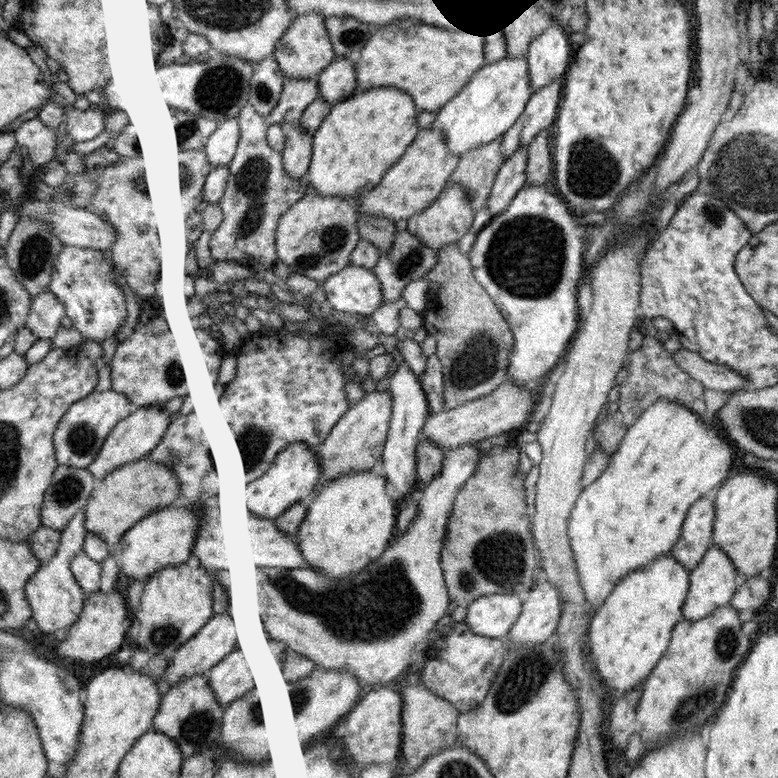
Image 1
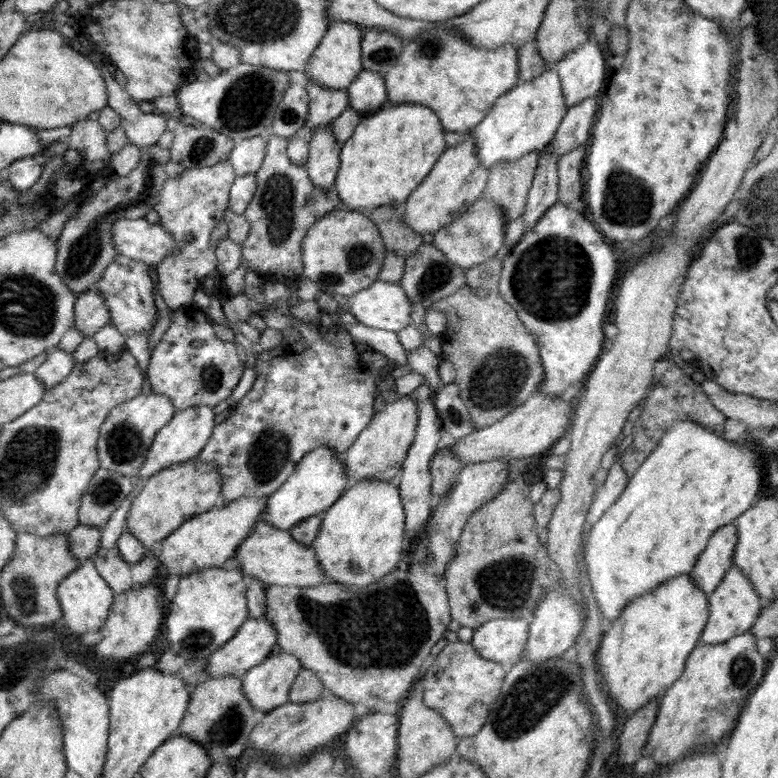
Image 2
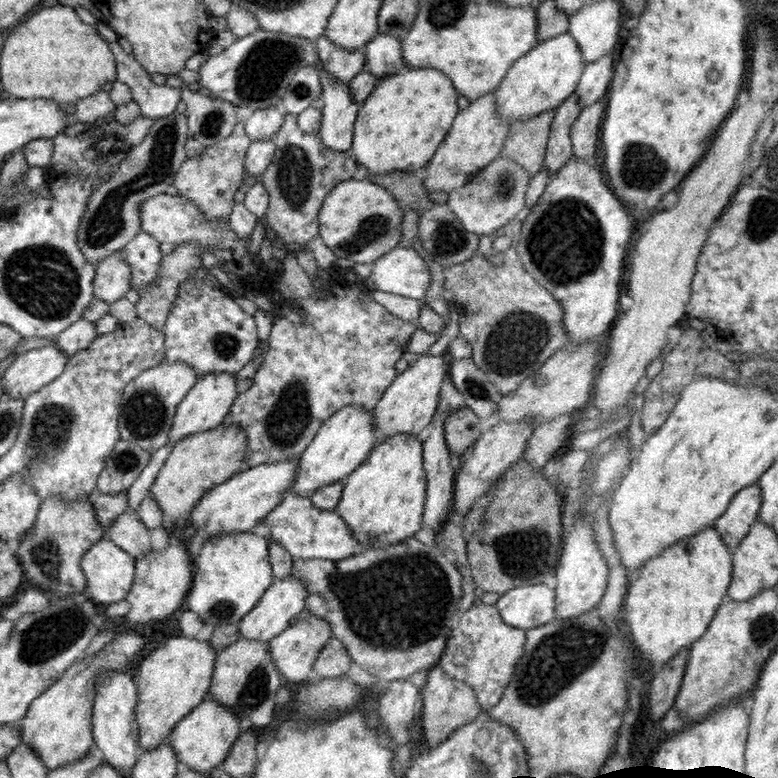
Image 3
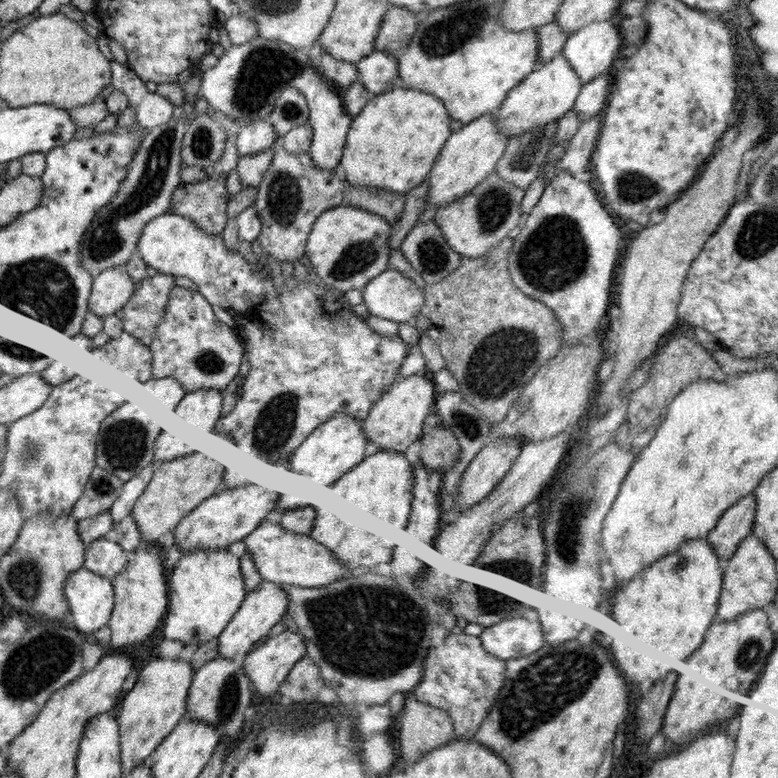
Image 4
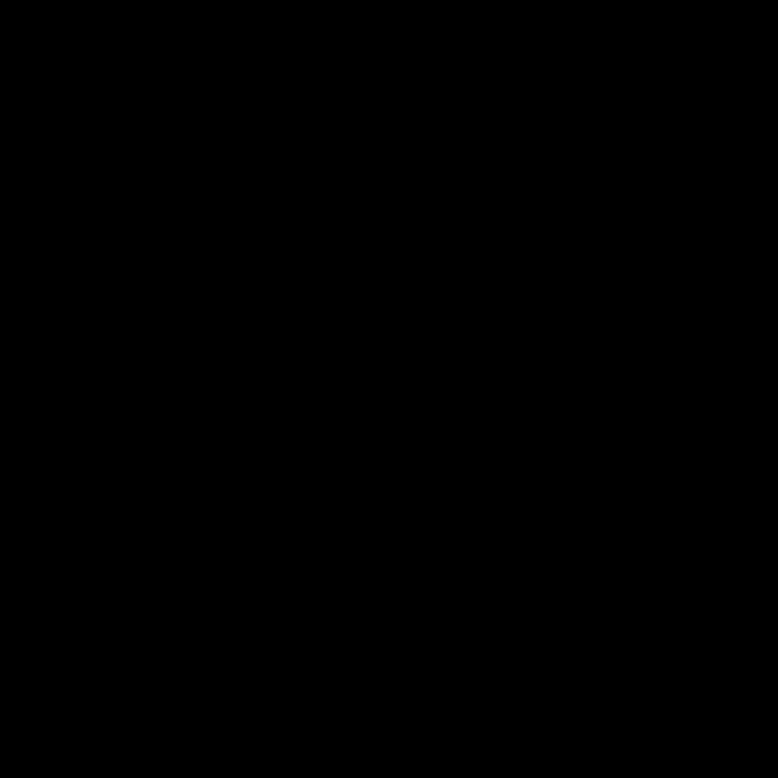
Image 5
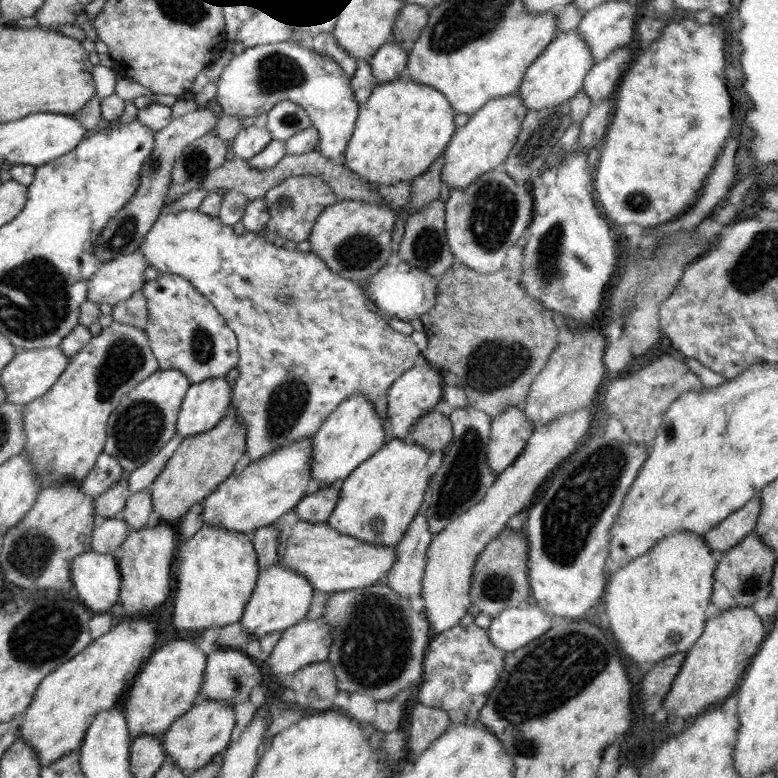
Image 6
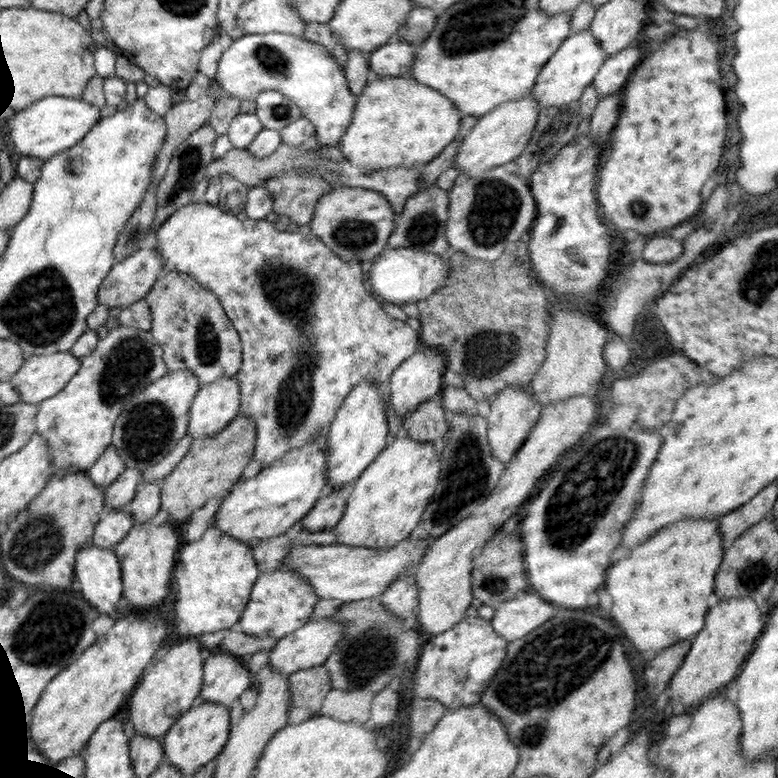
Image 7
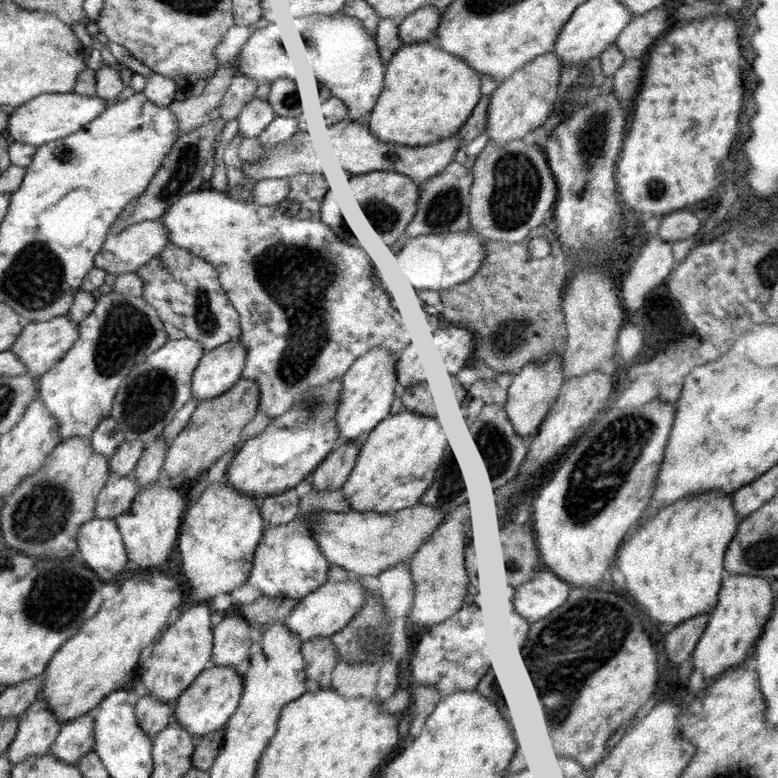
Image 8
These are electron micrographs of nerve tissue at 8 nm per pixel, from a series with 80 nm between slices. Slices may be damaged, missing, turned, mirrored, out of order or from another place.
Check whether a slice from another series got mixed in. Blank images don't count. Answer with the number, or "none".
none

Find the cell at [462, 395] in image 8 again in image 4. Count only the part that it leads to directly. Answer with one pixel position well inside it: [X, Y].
[441, 449]

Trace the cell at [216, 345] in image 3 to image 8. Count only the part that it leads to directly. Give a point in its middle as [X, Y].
[185, 289]

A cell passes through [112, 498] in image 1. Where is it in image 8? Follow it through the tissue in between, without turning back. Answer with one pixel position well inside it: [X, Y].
[217, 424]

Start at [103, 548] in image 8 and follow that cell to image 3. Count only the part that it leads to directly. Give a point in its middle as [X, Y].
[110, 573]

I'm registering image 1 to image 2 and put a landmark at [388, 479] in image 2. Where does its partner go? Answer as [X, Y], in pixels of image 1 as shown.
[373, 458]

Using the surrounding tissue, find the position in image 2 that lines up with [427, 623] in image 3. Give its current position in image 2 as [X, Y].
[405, 653]

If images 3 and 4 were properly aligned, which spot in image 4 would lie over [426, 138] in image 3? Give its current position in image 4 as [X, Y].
[414, 164]

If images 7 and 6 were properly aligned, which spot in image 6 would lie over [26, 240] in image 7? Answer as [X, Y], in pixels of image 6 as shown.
[18, 233]

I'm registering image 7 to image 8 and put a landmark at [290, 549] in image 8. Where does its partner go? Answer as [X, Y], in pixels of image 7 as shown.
[286, 583]

